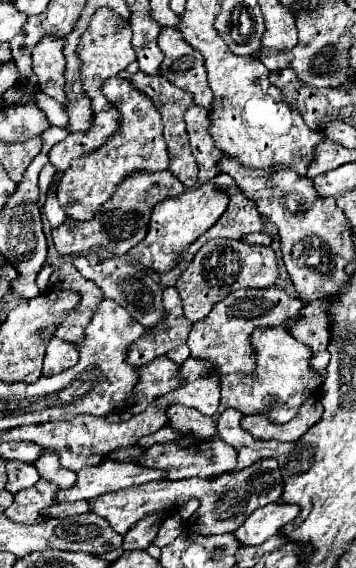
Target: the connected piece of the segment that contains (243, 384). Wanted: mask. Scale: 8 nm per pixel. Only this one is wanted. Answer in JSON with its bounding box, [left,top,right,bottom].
[220,326,324,424]

